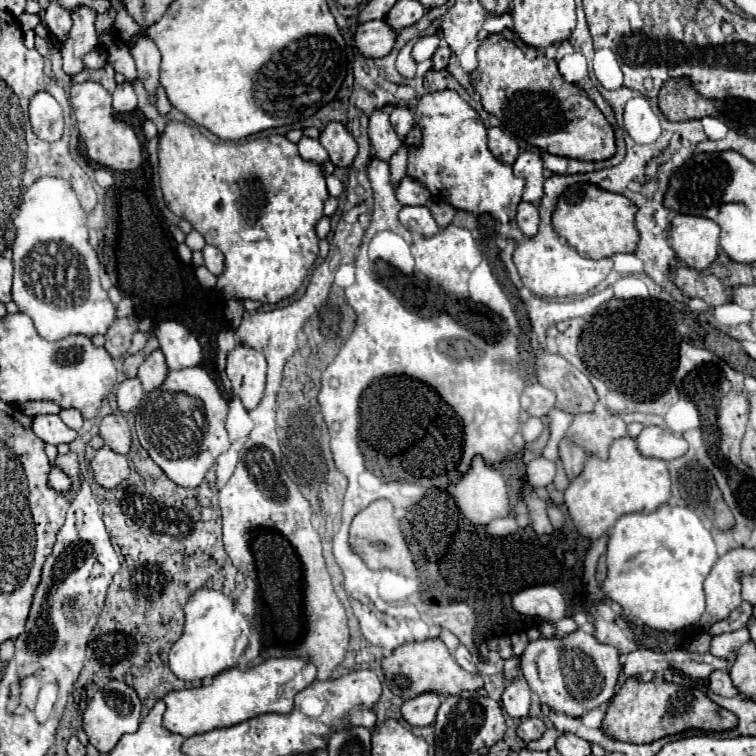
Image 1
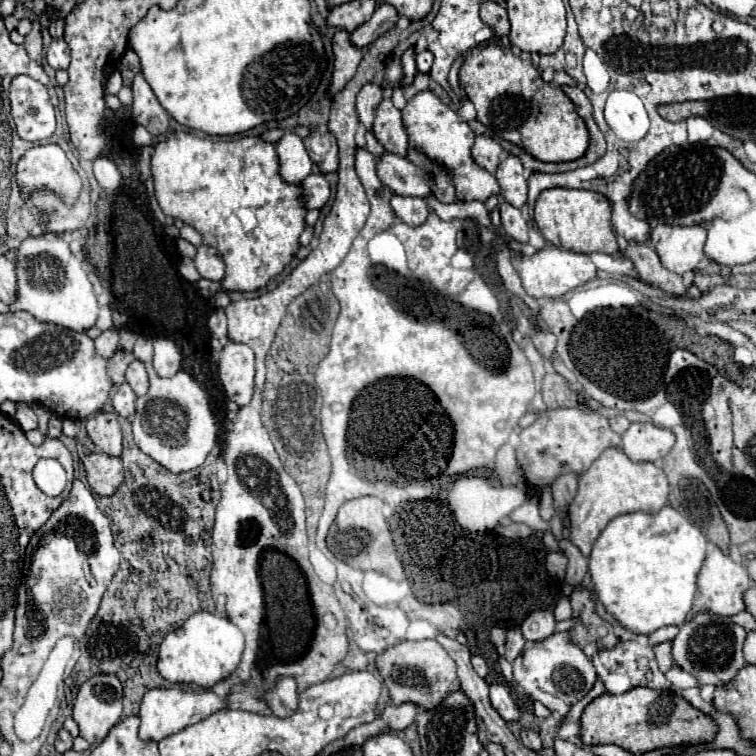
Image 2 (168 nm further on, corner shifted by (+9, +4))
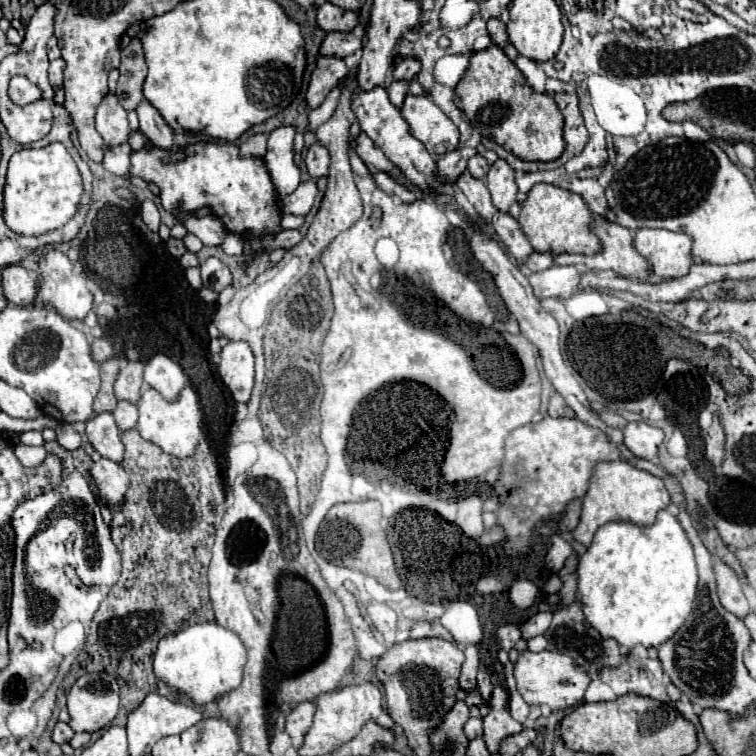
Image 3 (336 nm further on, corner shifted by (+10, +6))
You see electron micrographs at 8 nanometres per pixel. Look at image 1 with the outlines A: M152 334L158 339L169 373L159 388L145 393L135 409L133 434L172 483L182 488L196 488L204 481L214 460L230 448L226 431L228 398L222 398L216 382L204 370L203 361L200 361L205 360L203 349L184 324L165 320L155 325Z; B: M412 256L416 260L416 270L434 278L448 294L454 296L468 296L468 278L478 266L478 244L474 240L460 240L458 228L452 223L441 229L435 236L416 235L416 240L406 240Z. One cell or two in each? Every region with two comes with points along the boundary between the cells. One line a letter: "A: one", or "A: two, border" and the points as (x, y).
A: two, border (201, 365), (192, 365), (169, 371)
B: one

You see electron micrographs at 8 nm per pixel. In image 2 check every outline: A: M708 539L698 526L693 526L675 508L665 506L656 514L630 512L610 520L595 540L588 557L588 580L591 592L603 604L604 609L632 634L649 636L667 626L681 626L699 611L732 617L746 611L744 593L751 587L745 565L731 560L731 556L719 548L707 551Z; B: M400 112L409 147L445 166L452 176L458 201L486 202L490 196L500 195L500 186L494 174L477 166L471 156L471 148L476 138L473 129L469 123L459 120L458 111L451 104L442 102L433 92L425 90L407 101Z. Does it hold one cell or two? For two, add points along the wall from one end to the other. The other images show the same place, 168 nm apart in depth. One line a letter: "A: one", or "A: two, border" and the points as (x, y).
A: two, border (708, 551), (695, 581), (697, 592), (691, 612), (687, 616), (688, 618)
B: one

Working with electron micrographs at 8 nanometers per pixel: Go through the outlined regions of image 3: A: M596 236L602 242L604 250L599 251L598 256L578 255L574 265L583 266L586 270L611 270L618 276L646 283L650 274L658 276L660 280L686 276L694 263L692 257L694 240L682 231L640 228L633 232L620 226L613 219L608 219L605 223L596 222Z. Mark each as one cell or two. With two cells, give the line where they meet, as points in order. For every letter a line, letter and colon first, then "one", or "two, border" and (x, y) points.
A: two, border (634, 232), (633, 245), (647, 260), (651, 266), (652, 273)

